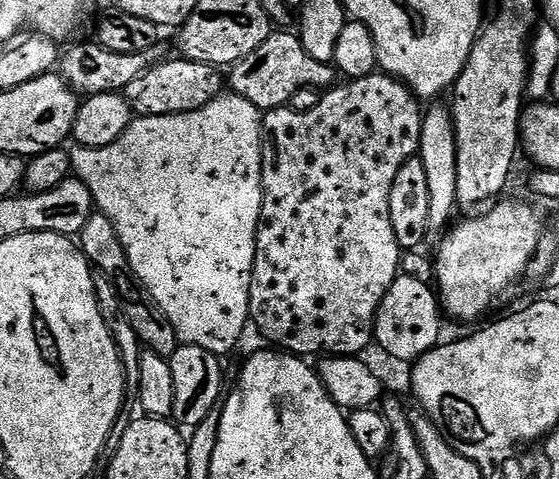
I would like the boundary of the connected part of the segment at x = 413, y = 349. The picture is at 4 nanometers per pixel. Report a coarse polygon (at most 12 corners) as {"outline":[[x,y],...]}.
{"outline":[[400,273],[375,318],[374,342],[414,364],[439,346],[436,288]]}

